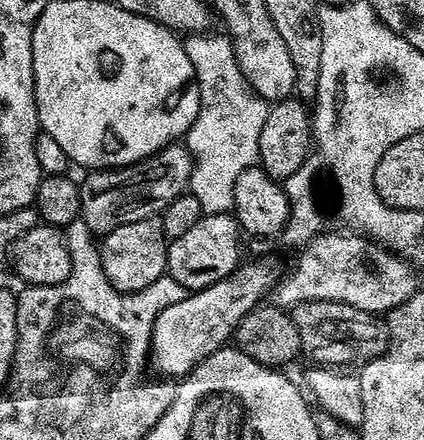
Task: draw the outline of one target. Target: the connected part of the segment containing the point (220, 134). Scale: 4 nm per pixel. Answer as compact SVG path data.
M188 34L182 43L186 50L186 58L190 58L193 77L198 82L200 109L198 118L190 126L186 137L188 153L192 155L191 195L202 202L202 210L212 208L209 214L227 212L231 209L234 198L234 182L247 168L259 165L258 134L262 134L262 122L266 122L266 114L270 107L269 101L257 96L256 92L246 82L242 70L238 66L238 58L234 54L234 46L227 35L212 36L213 34Z

